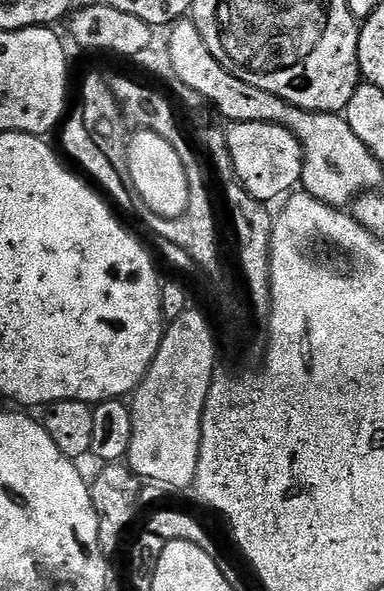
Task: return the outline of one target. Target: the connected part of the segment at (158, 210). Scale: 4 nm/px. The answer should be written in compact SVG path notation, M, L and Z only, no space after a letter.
M135 131L130 136L130 149L128 150L129 183L136 193L137 199L146 203L146 208L155 217L164 220L180 218L188 210L190 191L188 178L184 174L184 162L176 155L176 150L160 138L155 132Z

